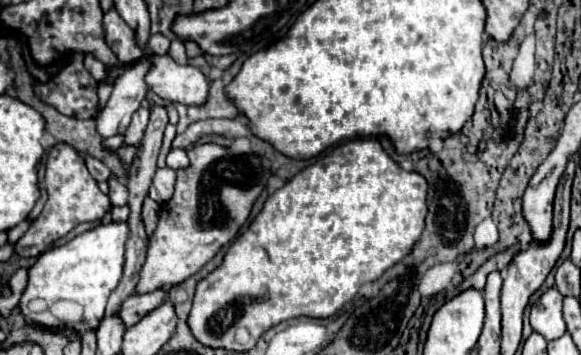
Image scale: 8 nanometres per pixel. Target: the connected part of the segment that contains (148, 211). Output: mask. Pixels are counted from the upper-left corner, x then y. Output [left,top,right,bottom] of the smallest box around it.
[143,196,161,236]

